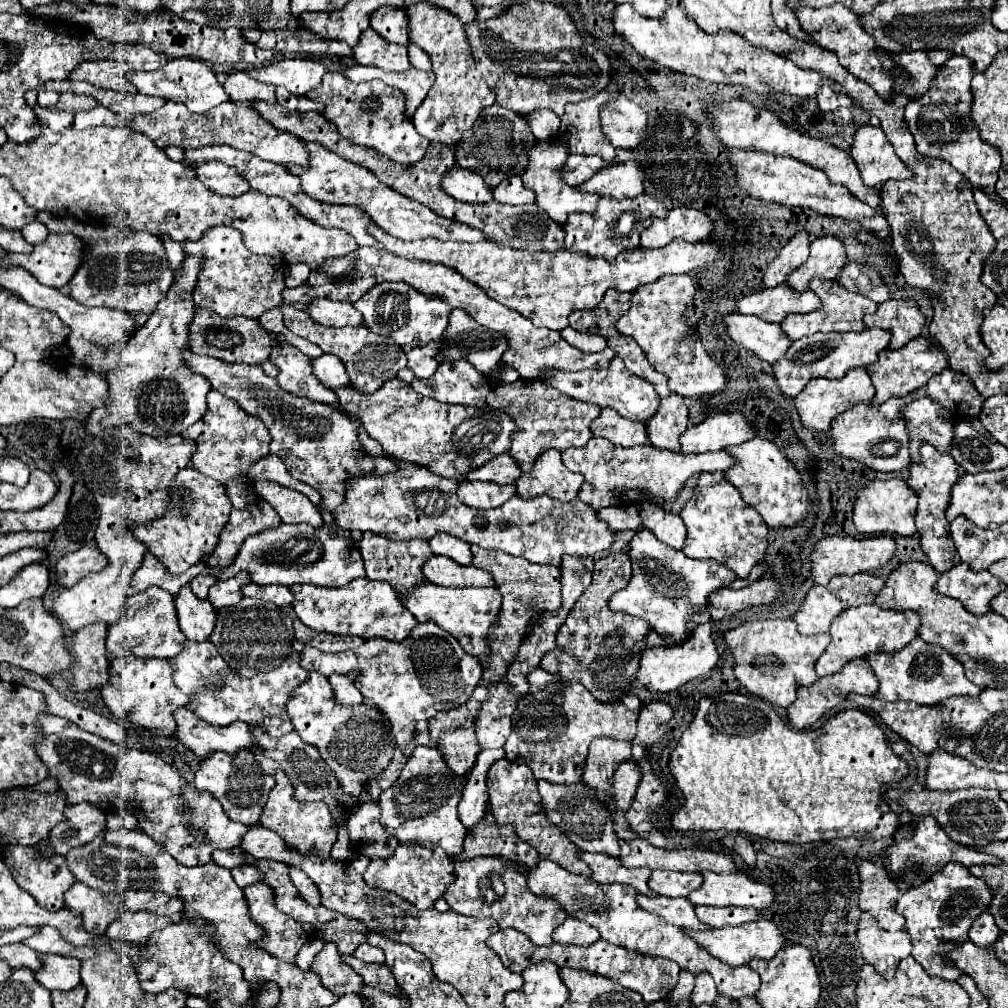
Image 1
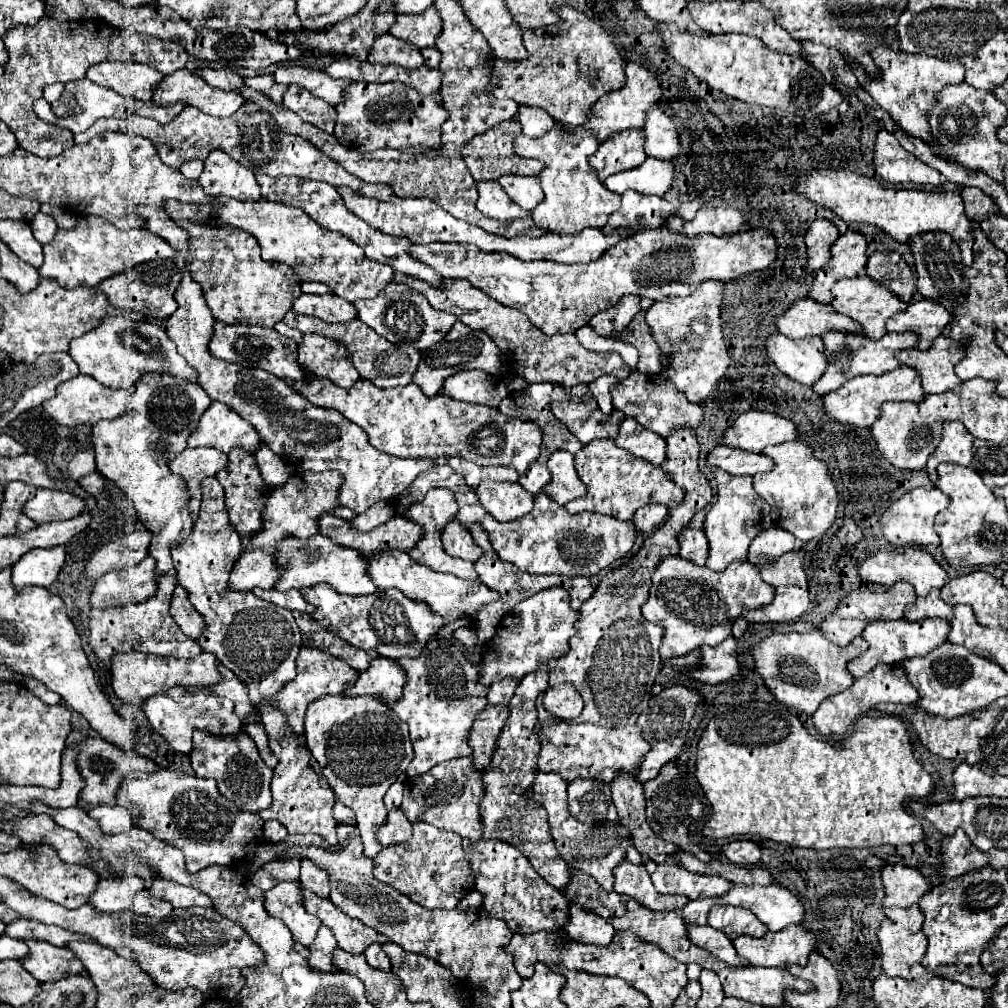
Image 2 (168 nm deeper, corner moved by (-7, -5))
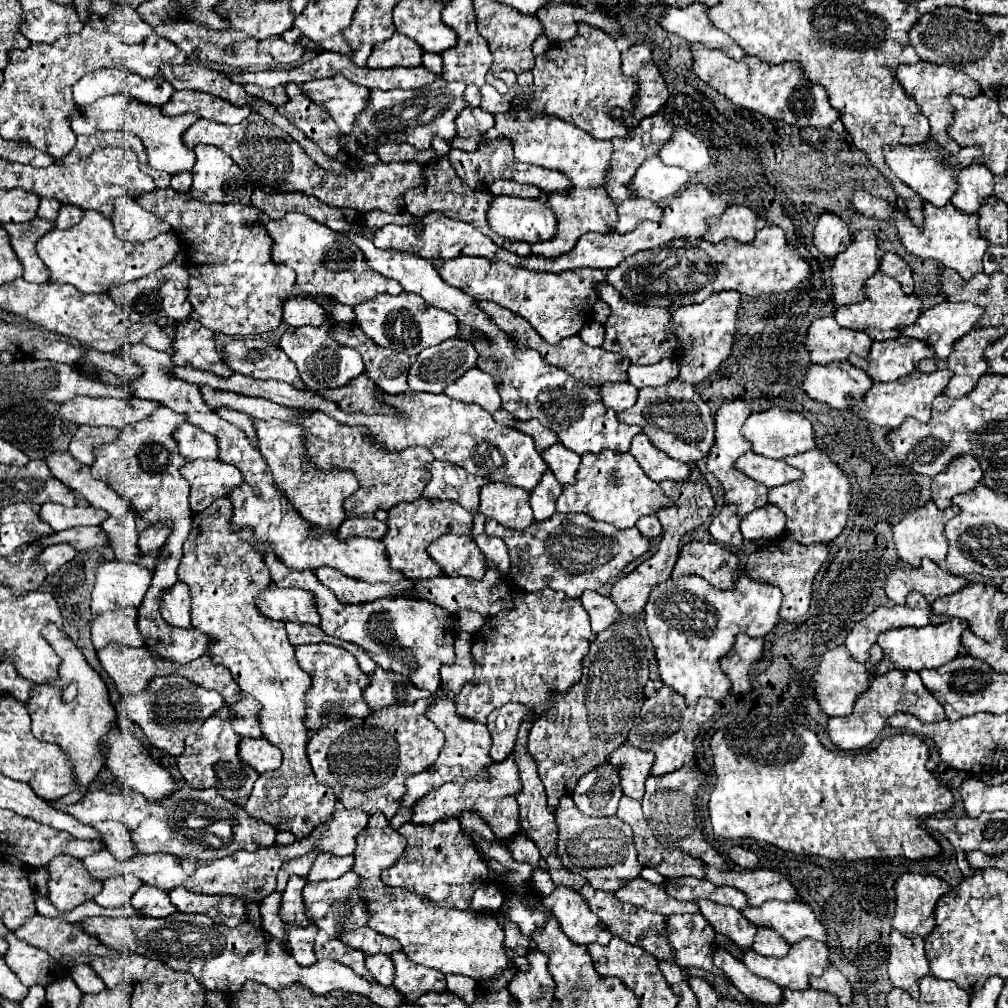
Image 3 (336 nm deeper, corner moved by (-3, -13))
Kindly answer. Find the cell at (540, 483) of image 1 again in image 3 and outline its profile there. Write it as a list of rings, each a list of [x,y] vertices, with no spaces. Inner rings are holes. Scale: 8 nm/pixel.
[[[562,442],[552,444],[542,452],[542,460],[550,466],[552,474],[560,484],[572,484],[574,474],[580,464],[580,456],[576,452],[570,452]]]

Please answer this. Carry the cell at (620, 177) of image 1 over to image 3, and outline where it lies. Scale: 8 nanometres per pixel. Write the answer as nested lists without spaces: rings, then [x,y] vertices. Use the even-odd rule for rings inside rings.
[[[652,156],[650,160],[644,160],[644,164],[638,168],[632,190],[640,198],[648,198],[652,202],[660,202],[668,196],[678,194],[688,184],[688,172],[678,166],[664,164],[658,156]]]

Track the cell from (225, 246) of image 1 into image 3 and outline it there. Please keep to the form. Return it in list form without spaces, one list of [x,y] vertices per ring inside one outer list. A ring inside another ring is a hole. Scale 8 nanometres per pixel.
[[[156,188],[136,200],[142,208],[168,222],[178,234],[190,272],[190,304],[196,318],[212,332],[228,336],[256,336],[276,330],[282,320],[282,304],[290,298],[296,274],[276,266],[270,258],[272,240],[258,228],[262,212],[246,204],[202,204],[188,192]]]

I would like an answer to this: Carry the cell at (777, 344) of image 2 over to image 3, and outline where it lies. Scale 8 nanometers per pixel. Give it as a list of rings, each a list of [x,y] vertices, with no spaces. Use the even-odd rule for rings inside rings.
[[[850,362],[828,366],[812,364],[806,368],[804,378],[804,390],[812,400],[824,402],[838,410],[852,410],[852,400],[862,400],[862,394],[866,394],[872,384],[870,376]]]

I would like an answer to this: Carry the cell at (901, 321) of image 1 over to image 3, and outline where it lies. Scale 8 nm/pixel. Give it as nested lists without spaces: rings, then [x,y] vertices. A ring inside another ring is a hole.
[[[942,302],[922,312],[912,326],[904,328],[902,336],[926,340],[936,348],[936,358],[940,356],[940,360],[944,360],[954,350],[954,342],[978,326],[980,316],[982,308],[978,308],[976,304]]]

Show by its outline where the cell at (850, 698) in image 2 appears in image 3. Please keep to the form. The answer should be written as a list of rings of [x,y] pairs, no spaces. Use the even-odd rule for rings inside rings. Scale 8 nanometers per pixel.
[[[894,670],[884,676],[876,676],[870,682],[870,690],[866,690],[854,706],[854,714],[846,718],[830,718],[828,720],[828,734],[832,742],[842,750],[862,750],[870,742],[876,740],[876,736],[886,728],[888,718],[896,712],[906,712],[916,716],[922,722],[942,722],[946,720],[942,704],[934,700],[934,696],[928,692],[928,688],[922,684],[920,676],[916,672],[902,672]]]

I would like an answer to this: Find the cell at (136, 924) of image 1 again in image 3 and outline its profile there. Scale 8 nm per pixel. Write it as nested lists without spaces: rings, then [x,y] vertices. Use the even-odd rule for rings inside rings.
[[[146,884],[138,888],[138,892],[132,898],[132,904],[136,910],[140,910],[144,916],[150,916],[150,918],[164,918],[178,910],[170,902],[170,896],[166,890],[156,886],[146,886]]]

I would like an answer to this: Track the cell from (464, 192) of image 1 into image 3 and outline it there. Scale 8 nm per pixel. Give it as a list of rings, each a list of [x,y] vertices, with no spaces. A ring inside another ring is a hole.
[[[546,194],[538,196],[538,200],[496,196],[488,212],[488,222],[500,236],[528,244],[550,240],[556,228],[554,212],[550,212],[550,206],[546,204]]]

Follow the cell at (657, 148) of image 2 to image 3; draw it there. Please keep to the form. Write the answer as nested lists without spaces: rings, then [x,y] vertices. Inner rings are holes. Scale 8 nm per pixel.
[[[684,128],[674,130],[674,138],[662,146],[658,156],[666,164],[686,168],[688,172],[702,172],[710,166],[708,148]]]

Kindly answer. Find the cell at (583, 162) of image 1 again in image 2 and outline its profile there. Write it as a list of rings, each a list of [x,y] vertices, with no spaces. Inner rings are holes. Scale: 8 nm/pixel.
[[[626,130],[606,140],[598,152],[590,156],[590,166],[596,170],[598,180],[604,182],[608,176],[632,170],[646,160],[640,130]]]

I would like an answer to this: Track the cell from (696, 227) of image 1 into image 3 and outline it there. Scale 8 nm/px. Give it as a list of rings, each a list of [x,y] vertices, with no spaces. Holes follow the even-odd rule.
[[[728,206],[720,218],[708,220],[710,228],[704,234],[704,240],[720,242],[724,238],[734,238],[740,242],[750,242],[756,236],[758,216],[748,206]]]

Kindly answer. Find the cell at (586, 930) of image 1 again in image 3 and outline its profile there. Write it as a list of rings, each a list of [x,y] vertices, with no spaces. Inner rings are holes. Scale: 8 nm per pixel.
[[[556,886],[550,896],[542,898],[542,904],[552,910],[564,934],[570,936],[572,942],[576,944],[598,942],[606,946],[612,940],[612,934],[606,928],[606,924],[598,920],[598,916],[586,906],[586,900],[582,900],[582,896],[576,890]]]

